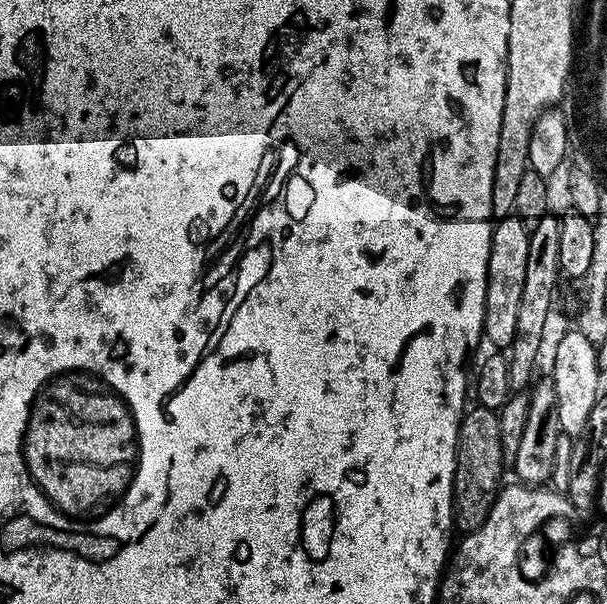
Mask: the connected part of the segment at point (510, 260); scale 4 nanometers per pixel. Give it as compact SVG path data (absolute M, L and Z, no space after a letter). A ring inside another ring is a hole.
M515 214L496 220L492 226L482 336L483 339L488 339L496 350L511 348L514 334L518 330L518 305L522 303L522 289L526 283L526 258L530 251L529 231L529 225Z

